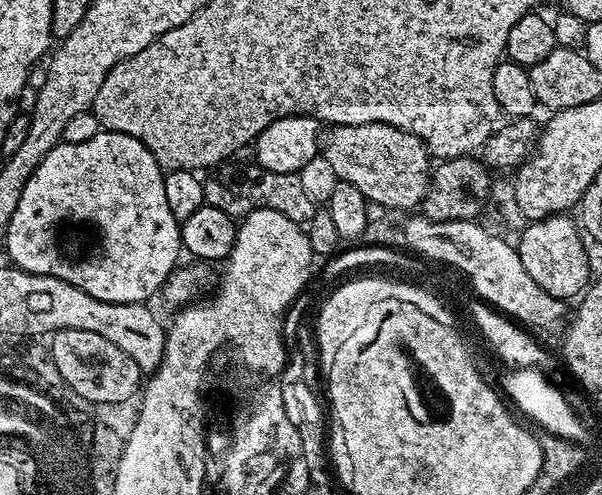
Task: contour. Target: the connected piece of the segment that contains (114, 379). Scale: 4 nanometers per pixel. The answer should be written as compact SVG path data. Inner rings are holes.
M65 329L50 336L49 348L61 376L76 395L88 399L92 404L123 403L140 394L141 372L137 361L133 361L129 353L117 349L113 341L105 341L105 337L89 333L85 329Z

